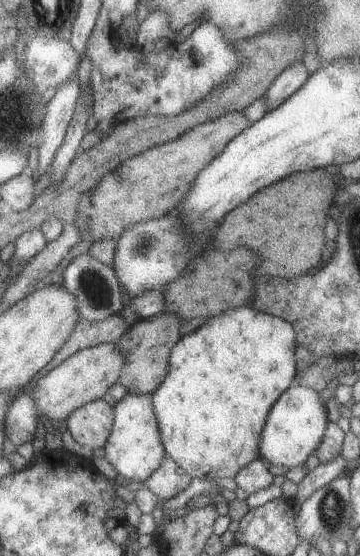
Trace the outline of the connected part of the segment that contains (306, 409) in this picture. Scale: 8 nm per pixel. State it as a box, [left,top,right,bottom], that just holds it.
[259,383,328,470]

